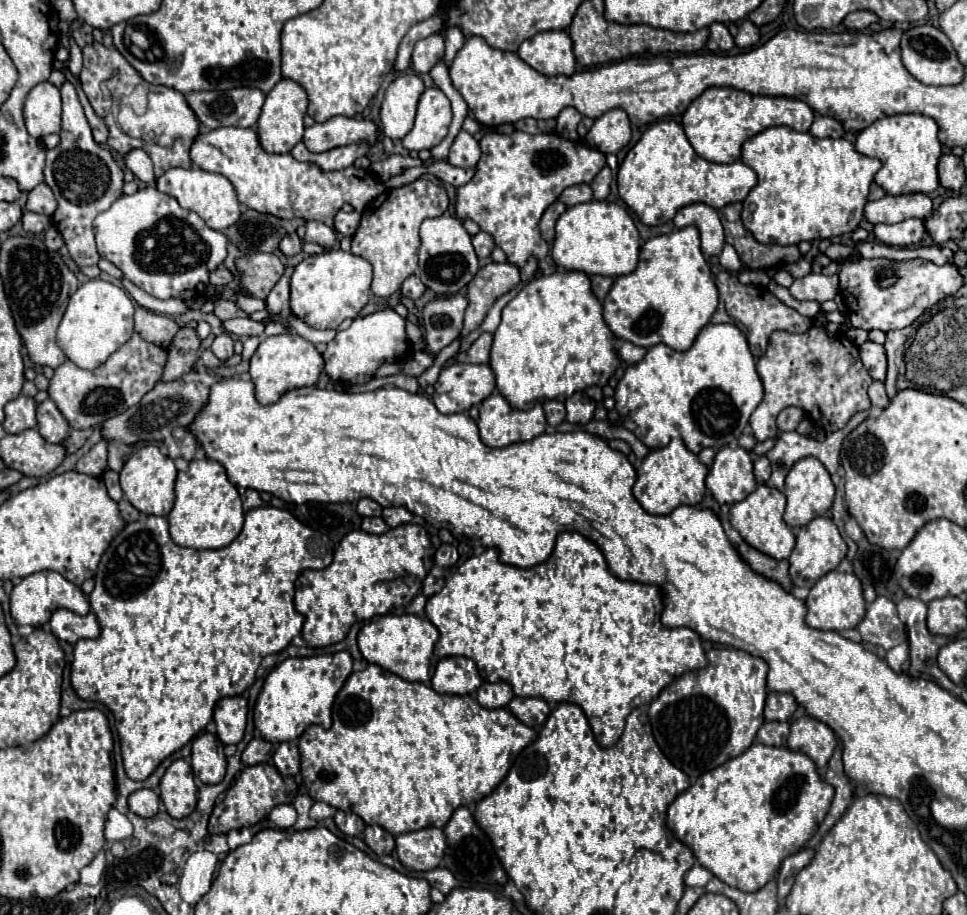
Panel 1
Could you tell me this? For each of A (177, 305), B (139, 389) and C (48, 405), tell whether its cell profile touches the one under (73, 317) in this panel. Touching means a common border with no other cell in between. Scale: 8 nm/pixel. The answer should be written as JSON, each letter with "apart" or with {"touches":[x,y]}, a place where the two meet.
{"A":{"touches":[130,296]},"B":{"touches":[103,362]},"C":"apart"}

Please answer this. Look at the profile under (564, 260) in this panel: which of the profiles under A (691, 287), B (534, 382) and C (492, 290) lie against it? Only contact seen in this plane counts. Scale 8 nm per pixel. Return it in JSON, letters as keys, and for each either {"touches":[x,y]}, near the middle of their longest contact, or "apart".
{"A":{"touches":[636,264]},"B":{"touches":[574,270]},"C":"apart"}

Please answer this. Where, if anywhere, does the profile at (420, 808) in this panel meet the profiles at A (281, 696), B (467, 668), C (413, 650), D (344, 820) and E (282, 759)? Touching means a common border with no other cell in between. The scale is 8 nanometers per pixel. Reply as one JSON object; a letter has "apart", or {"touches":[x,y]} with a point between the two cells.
{"A":{"touches":[331,711]},"B":{"touches":[449,693]},"C":{"touches":[397,675]},"D":{"touches":[355,813]},"E":{"touches":[299,755]}}

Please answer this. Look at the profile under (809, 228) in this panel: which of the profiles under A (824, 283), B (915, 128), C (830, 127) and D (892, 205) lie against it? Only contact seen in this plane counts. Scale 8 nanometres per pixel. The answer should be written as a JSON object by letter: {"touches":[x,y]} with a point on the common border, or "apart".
{"A":"apart","B":{"touches":[869,157]},"C":{"touches":[826,137]},"D":{"touches":[863,211]}}

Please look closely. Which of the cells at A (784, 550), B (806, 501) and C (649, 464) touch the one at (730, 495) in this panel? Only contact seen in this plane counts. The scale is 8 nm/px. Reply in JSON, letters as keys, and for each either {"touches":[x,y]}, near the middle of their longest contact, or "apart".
{"A":{"touches":[744,497]},"B":"apart","C":{"touches":[705,479]}}

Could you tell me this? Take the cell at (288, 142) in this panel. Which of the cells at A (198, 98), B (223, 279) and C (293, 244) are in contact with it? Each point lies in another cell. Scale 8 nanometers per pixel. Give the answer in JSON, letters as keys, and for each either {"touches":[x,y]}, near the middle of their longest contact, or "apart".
{"A":{"touches":[260,111]},"B":"apart","C":"apart"}

